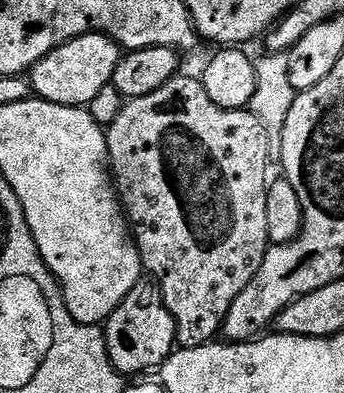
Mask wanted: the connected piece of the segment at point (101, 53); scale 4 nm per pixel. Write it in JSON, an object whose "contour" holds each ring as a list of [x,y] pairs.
{"contour":[[[86,33],[84,37],[75,37],[71,41],[67,41],[49,55],[45,55],[45,59],[38,61],[34,69],[30,70],[29,84],[36,98],[52,101],[58,105],[87,107],[90,106],[93,99],[97,99],[97,95],[101,95],[103,89],[112,84],[115,68],[118,67],[120,60],[120,46],[116,45],[107,34]]]}

